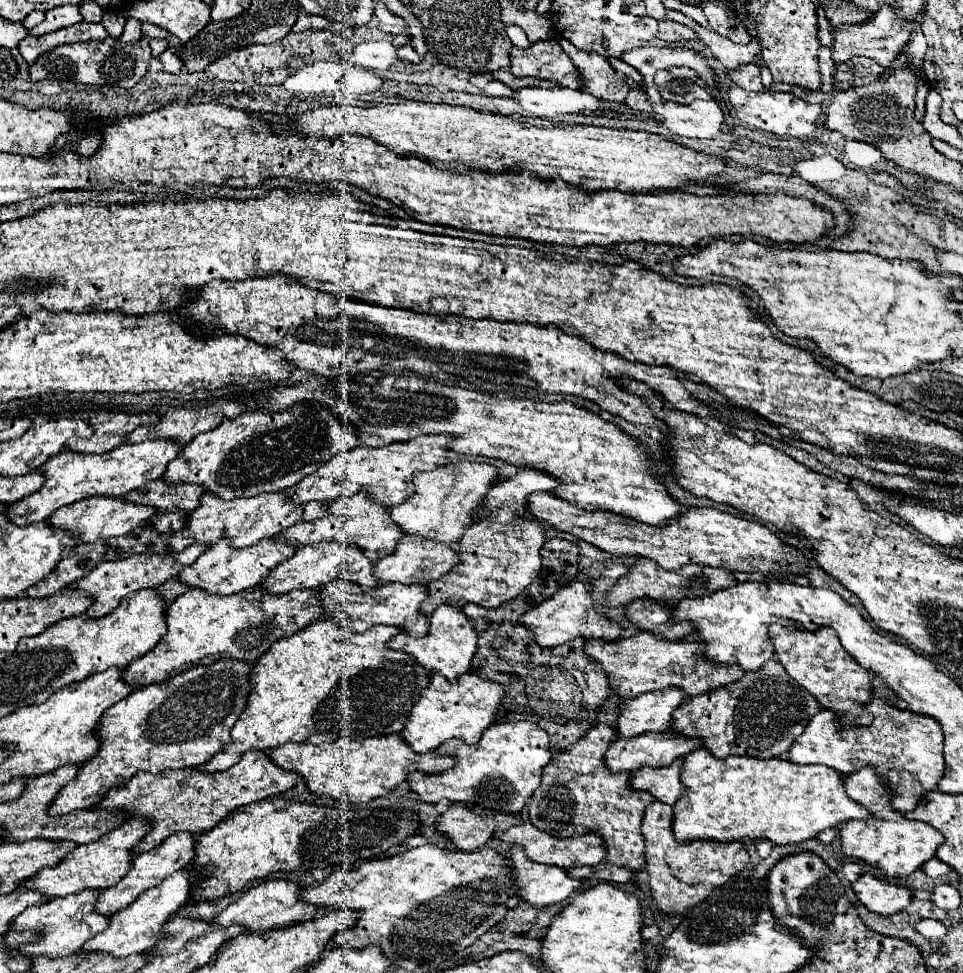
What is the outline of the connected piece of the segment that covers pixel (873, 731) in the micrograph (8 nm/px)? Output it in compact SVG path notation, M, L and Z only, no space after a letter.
M872 699L866 707L874 715L874 721L866 727L854 729L842 729L838 725L838 717L828 713L828 709L822 709L808 721L804 733L796 737L788 751L788 759L798 765L828 765L838 773L844 773L844 769L874 767L894 795L890 801L892 809L898 813L912 811L916 801L920 801L924 793L936 789L936 783L944 775L944 737L940 733L940 725L936 725L932 717L916 717L916 713L900 711L882 699Z

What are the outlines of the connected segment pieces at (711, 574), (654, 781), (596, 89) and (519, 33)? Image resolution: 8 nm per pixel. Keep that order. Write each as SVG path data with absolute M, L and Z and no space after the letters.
M638 559L636 565L632 565L628 569L628 573L624 577L620 577L616 581L616 585L606 593L606 607L618 607L618 605L628 605L634 599L654 599L656 603L664 603L664 601L676 601L680 597L682 599L696 599L696 597L704 597L710 595L714 591L720 589L728 589L736 583L734 575L726 569L714 569L714 567L700 567L700 565L684 565L680 569L680 575L674 571L666 571L660 569L660 565L656 565L654 561L648 559Z
M676 759L672 765L662 769L638 769L632 773L630 785L632 789L648 791L656 801L666 805L674 805L676 799L684 793L684 785L680 783L682 759Z
M556 37L556 41L570 55L576 71L580 73L582 91L586 91L594 97L600 97L604 101L622 103L626 99L630 87L628 87L626 79L610 67L608 59L600 57L598 53L588 53L588 51L576 49L570 41L566 41L562 37Z
M508 25L508 27L506 27L506 35L510 37L510 41L512 41L516 47L526 49L526 47L530 45L530 41L528 41L526 33L524 33L520 27L516 27L516 25Z

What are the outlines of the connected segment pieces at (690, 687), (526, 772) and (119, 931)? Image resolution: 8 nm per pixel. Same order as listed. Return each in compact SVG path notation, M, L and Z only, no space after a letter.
M644 631L622 641L586 641L584 653L606 673L610 689L622 699L632 699L636 695L666 687L682 689L684 697L690 699L744 677L744 669L736 669L736 665L716 669L716 665L700 661L700 657L696 657L696 653L700 653L700 645L696 645L696 641L658 641L652 633Z
M530 721L490 725L476 745L446 741L436 749L436 753L454 757L456 765L440 775L410 773L406 777L408 789L420 795L420 799L426 803L448 799L454 803L464 803L478 815L484 811L518 815L526 807L526 801L532 797L532 793L538 789L542 769L552 759L552 755L548 755L548 735Z
M180 869L180 871L172 873L160 885L146 889L142 895L138 895L138 899L132 901L126 909L116 911L110 917L108 927L102 933L98 933L96 937L92 937L90 941L86 941L80 951L84 951L84 953L108 953L112 957L128 957L134 953L148 951L164 935L162 927L168 921L168 917L174 915L188 901L192 885L198 885L198 873L196 871Z

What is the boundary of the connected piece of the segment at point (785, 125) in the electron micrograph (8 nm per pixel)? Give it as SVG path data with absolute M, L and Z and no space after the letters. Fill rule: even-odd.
M738 85L728 87L728 101L740 121L746 123L750 129L762 129L768 133L776 133L782 137L808 137L816 129L816 121L822 113L820 105L806 103L790 93L754 93L746 91Z

